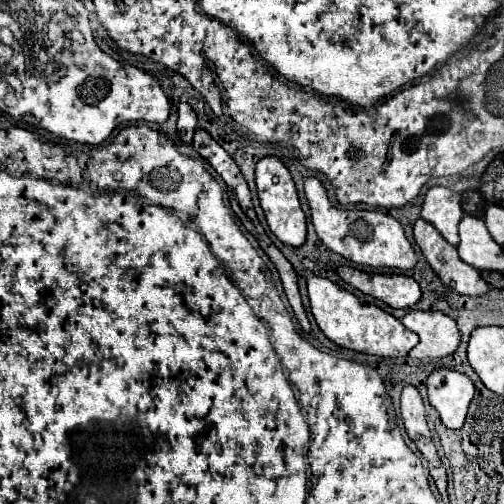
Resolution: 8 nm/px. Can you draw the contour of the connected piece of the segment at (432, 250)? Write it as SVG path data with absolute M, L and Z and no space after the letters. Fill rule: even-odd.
M419 218L413 226L413 234L417 246L421 248L427 262L431 264L431 268L445 286L451 286L459 294L467 296L481 296L487 292L489 286L479 276L479 270L465 264L459 258L457 248L451 246L429 222Z

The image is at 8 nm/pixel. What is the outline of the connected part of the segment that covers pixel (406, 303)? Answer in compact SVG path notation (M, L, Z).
M339 266L335 272L353 288L385 302L391 308L413 308L421 298L419 284L411 276L367 274L353 266Z

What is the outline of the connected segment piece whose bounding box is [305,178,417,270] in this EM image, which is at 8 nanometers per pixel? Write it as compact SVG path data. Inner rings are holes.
M307 178L305 180L305 196L311 206L311 222L315 226L315 232L319 240L335 254L343 256L345 260L351 260L361 266L373 266L373 268L399 268L399 270L411 270L417 264L415 250L411 242L405 238L403 226L389 214L373 212L373 210L343 210L335 208L329 198L327 190L323 188L319 178Z

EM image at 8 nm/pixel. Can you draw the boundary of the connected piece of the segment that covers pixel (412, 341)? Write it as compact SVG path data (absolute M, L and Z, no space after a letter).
M313 276L307 280L307 288L309 288L309 300L311 300L311 314L317 326L329 340L333 340L341 348L383 356L383 358L401 358L401 356L407 356L409 350L419 342L417 334L407 330L397 318L377 308L375 304L359 302L355 294L339 288L327 278Z

